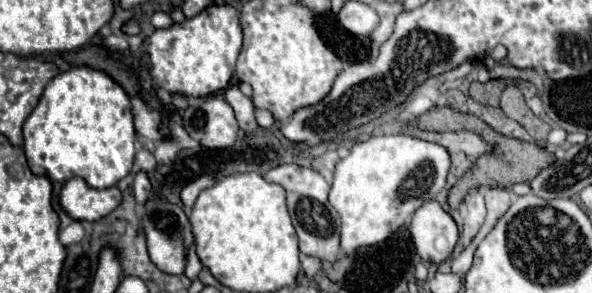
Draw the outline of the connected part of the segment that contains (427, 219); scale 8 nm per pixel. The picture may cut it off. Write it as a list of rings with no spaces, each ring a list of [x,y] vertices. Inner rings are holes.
[[[436,199],[426,201],[412,215],[410,233],[418,255],[426,263],[446,261],[458,243],[458,225]]]

